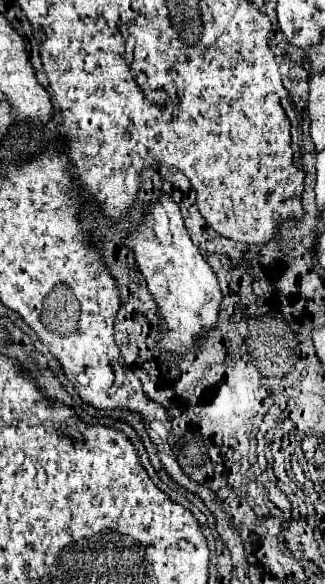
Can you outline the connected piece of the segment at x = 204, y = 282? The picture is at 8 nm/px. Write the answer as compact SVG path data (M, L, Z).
M163 194L159 204L149 206L147 216L149 218L145 218L139 228L129 232L127 246L133 248L139 270L147 280L147 288L157 300L161 316L167 324L167 334L163 334L161 344L181 352L191 346L199 334L215 326L221 290L211 266L205 262L183 226L179 206Z

